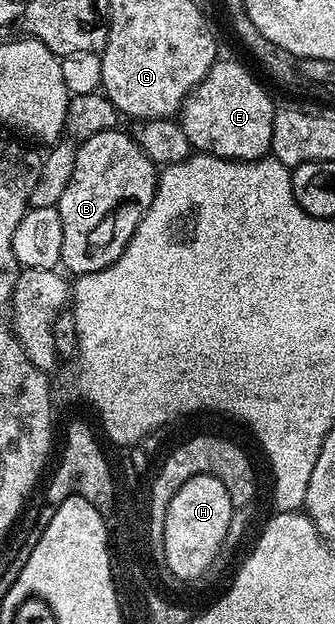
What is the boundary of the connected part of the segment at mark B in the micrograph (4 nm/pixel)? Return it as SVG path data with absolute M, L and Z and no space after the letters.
M113 128L92 134L77 145L72 178L68 178L68 186L64 186L64 194L60 194L56 205L60 226L64 226L60 264L67 273L74 272L75 277L99 272L118 261L158 185L159 169L150 155L129 131L122 131Z

